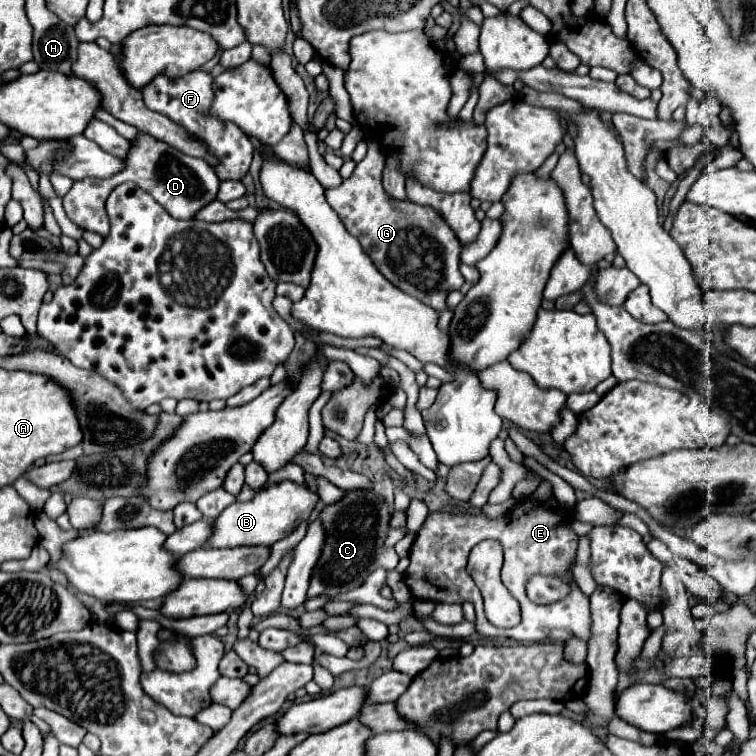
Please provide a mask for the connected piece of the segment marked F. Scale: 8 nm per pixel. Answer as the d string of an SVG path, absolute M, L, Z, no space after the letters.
M191 70L179 78L167 78L167 74L159 74L151 86L143 86L141 94L145 100L145 106L149 110L167 114L167 118L175 120L179 126L191 134L191 138L199 138L211 154L215 154L215 174L219 180L243 180L243 176L249 172L251 160L253 160L253 146L247 140L247 136L239 130L239 126L233 126L233 122L219 122L211 114L211 102L215 98L213 90L213 76L205 70Z

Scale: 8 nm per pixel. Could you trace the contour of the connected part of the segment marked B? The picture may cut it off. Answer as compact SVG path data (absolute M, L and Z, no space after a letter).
M279 482L261 490L251 502L233 502L227 506L219 518L211 522L211 538L207 538L209 548L235 548L235 546L273 546L277 540L293 532L301 520L307 520L317 504L319 496L303 484Z

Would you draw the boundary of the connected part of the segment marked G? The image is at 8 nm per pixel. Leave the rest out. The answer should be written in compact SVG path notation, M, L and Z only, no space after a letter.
M369 140L367 156L355 166L351 178L343 180L341 186L325 190L329 206L337 212L343 226L355 236L365 254L373 260L377 270L399 290L419 298L423 304L437 312L447 310L447 294L463 286L459 272L459 240L449 230L443 218L427 206L413 202L397 202L389 198L381 186L381 170L385 168L383 148Z

